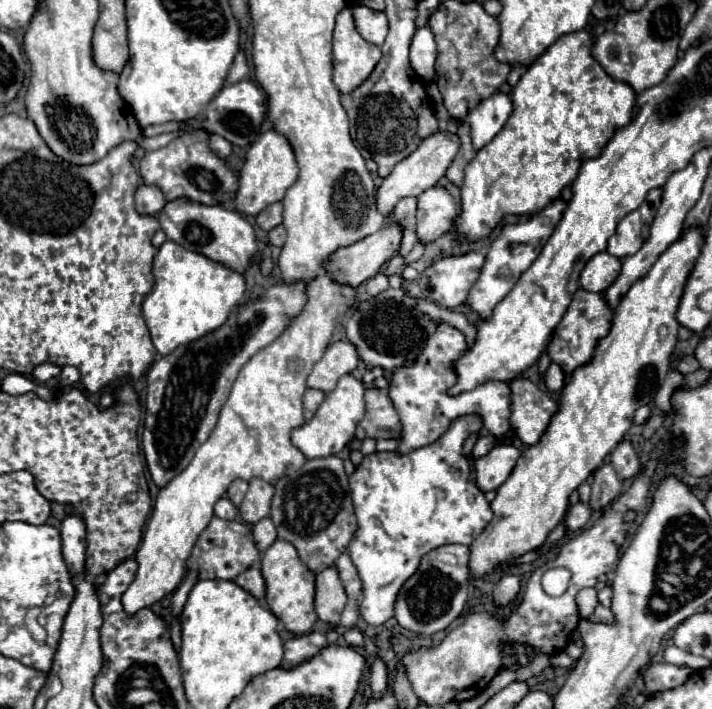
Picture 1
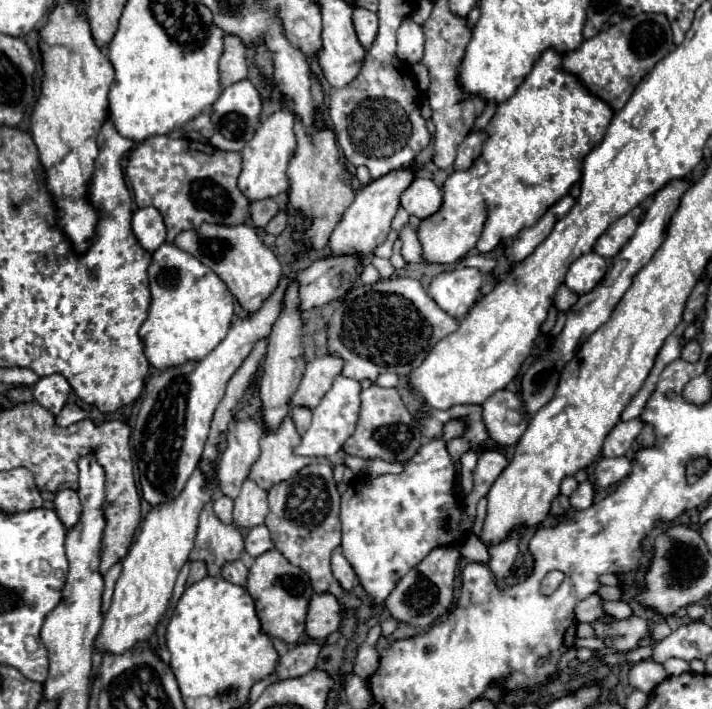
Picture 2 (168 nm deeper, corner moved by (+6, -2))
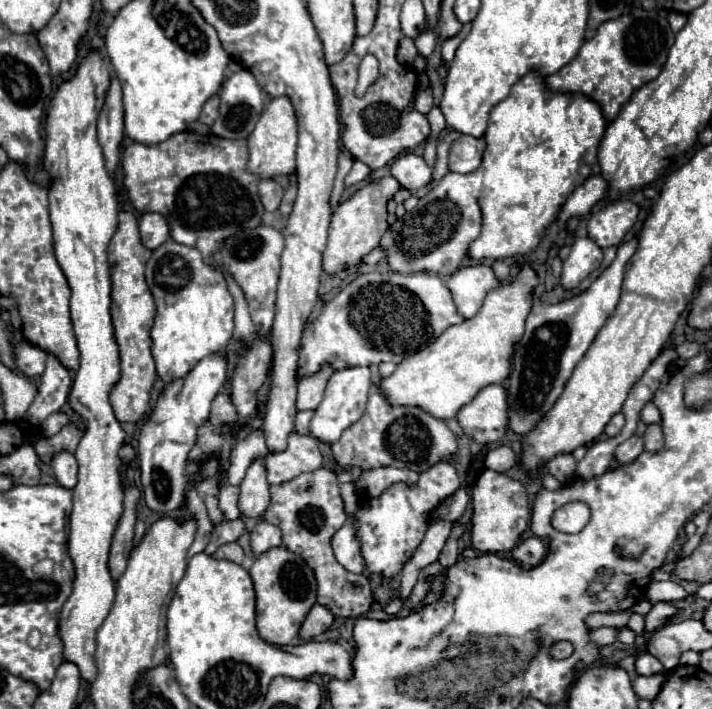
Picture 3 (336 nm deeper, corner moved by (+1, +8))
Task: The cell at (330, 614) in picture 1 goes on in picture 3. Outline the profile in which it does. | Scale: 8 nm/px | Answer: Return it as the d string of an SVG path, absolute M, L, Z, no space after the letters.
M316 604L316 606L312 606L312 610L308 612L306 620L302 622L302 628L300 628L300 634L298 634L298 636L300 636L302 640L310 640L310 638L314 638L314 636L320 636L322 632L326 632L326 630L332 626L332 620L334 620L332 612L330 612L328 608L324 608L324 606Z

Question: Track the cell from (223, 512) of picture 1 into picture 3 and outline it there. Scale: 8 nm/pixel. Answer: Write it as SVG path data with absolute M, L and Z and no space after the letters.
M222 486L222 488L220 488L218 506L220 506L220 512L224 514L226 520L236 520L236 518L240 516L238 496L240 496L238 486Z

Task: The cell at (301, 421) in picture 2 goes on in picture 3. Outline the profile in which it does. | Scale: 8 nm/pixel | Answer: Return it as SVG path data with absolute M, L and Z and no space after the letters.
M302 410L296 414L296 432L298 434L310 434L310 420L312 420L312 410Z

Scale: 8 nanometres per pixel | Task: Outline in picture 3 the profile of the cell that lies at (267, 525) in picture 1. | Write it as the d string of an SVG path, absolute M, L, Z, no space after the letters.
M266 520L258 522L258 526L250 532L250 546L252 546L252 552L256 556L260 556L262 552L268 552L270 548L282 546L282 532L280 532L280 528L276 528L274 524L270 524Z

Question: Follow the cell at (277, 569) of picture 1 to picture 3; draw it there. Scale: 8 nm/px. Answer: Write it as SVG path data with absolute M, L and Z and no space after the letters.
M278 546L256 558L250 576L256 590L256 628L260 638L274 646L290 644L298 636L306 614L316 604L314 572L300 556Z

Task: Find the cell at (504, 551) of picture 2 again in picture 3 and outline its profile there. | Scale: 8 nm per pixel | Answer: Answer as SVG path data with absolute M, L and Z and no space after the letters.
M484 470L472 490L472 520L470 520L472 548L476 548L482 554L508 552L516 546L528 522L530 522L530 506L524 484L500 472Z

